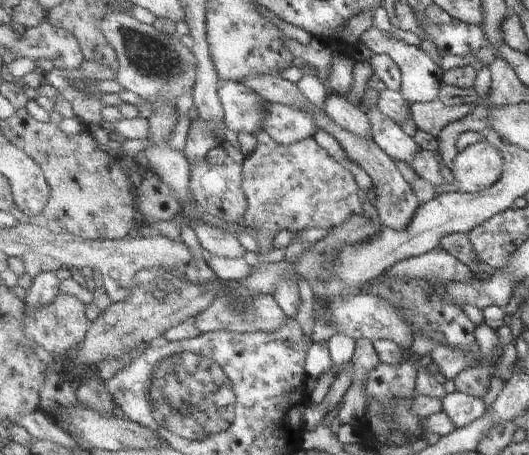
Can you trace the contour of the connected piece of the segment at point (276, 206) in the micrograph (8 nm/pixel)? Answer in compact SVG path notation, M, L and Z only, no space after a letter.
M262 130L256 134L257 144L249 156L243 162L243 190L248 199L248 210L244 214L244 224L246 228L252 228L251 234L260 245L256 251L260 256L264 253L272 252L274 248L274 238L282 230L290 230L293 234L308 230L310 228L327 229L341 226L354 214L362 214L362 202L358 198L358 184L353 172L348 170L333 155L328 154L313 137L284 146L274 142L274 139Z

